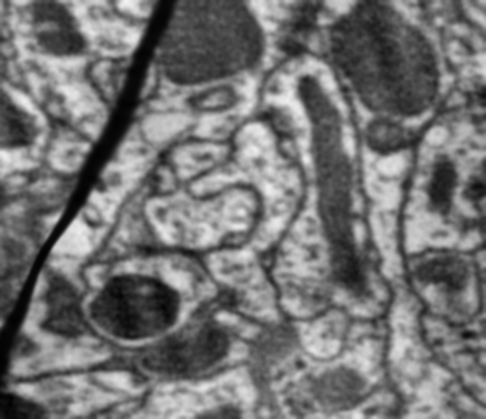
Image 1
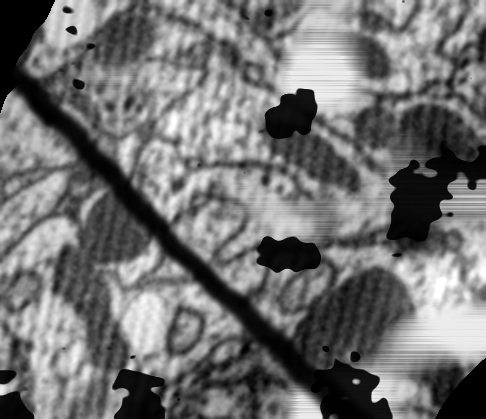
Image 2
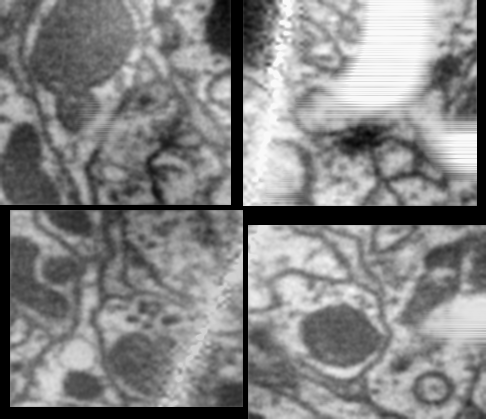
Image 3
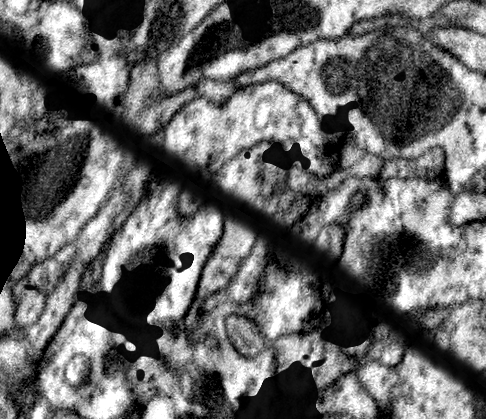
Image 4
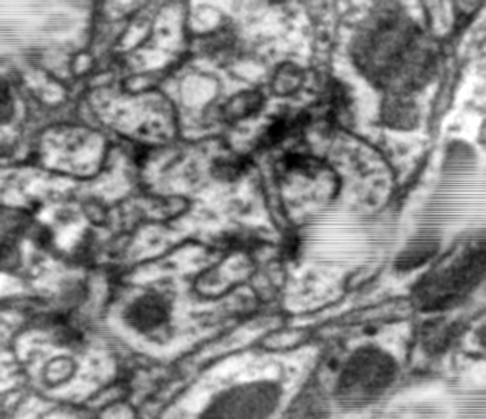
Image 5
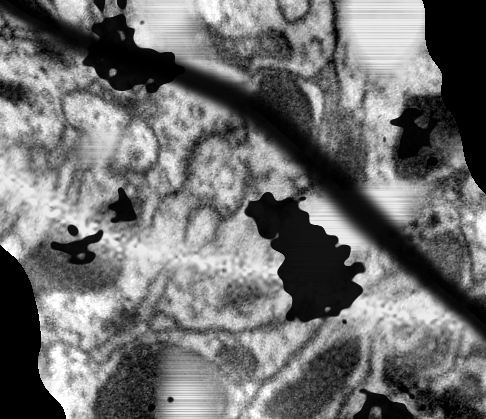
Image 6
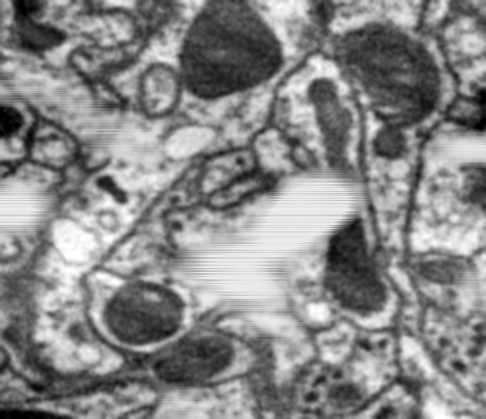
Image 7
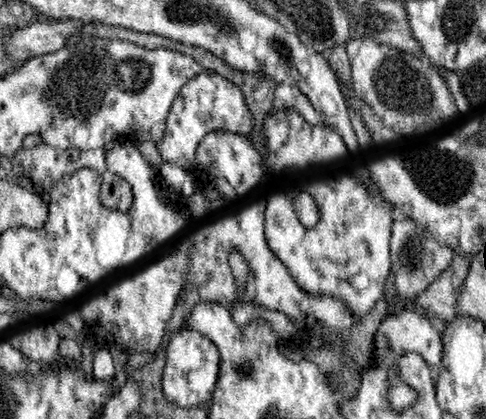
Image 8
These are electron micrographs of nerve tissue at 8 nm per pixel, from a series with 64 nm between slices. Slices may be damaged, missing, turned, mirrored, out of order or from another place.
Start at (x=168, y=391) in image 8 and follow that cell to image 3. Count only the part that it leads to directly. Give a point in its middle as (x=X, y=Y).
(x=392, y=159)

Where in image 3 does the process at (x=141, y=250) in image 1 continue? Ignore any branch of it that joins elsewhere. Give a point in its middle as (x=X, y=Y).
(x=348, y=248)

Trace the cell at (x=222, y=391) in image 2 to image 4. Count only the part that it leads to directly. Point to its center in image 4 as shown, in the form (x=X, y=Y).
(x=346, y=395)

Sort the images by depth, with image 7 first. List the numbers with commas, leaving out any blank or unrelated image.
7, 1, 2, 6, 3, 4, 5, 8

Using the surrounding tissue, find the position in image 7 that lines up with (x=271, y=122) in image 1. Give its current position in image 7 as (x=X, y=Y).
(x=286, y=131)

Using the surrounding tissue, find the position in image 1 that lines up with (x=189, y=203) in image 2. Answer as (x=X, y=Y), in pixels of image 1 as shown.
(x=234, y=246)

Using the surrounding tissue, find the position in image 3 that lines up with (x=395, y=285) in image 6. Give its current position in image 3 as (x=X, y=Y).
(x=115, y=263)

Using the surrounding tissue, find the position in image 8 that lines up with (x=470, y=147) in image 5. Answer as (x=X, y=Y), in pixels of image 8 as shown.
(x=167, y=1)

